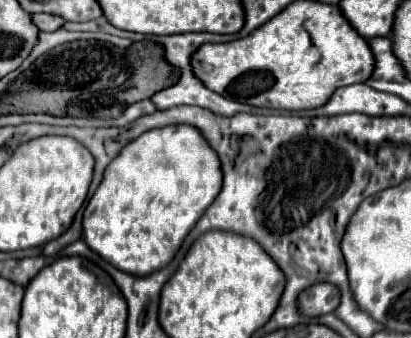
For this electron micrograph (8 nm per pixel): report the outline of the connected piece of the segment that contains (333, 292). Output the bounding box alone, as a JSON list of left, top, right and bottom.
[299,283,339,317]

